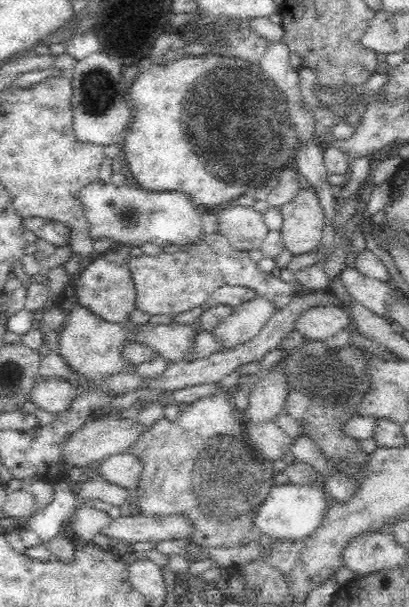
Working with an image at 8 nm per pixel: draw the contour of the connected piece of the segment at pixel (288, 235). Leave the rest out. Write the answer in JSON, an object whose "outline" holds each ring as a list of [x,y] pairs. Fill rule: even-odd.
{"outline":[[[302,187],[290,203],[281,207],[284,224],[280,228],[284,246],[293,256],[311,253],[322,238],[324,213],[311,188]]]}

